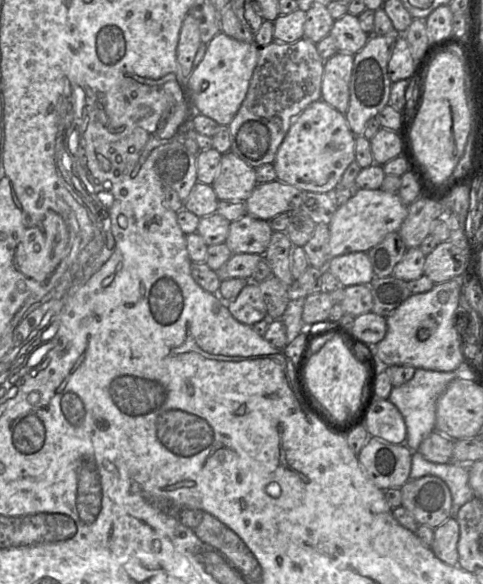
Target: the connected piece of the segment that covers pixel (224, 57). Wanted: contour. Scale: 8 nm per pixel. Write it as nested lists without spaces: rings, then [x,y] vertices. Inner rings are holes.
[[[219,32],[208,44],[205,56],[188,78],[188,88],[197,114],[228,126],[244,101],[258,61],[259,46],[238,41]]]

